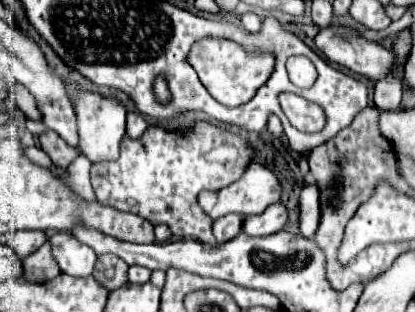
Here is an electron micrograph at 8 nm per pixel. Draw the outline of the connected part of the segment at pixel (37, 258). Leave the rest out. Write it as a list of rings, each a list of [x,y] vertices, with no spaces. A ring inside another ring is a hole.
[[[44,244],[34,254],[26,256],[22,260],[22,264],[24,264],[24,278],[28,282],[42,284],[42,282],[48,282],[48,280],[52,280],[52,278],[56,278],[60,274],[60,268],[58,268],[48,244]]]

